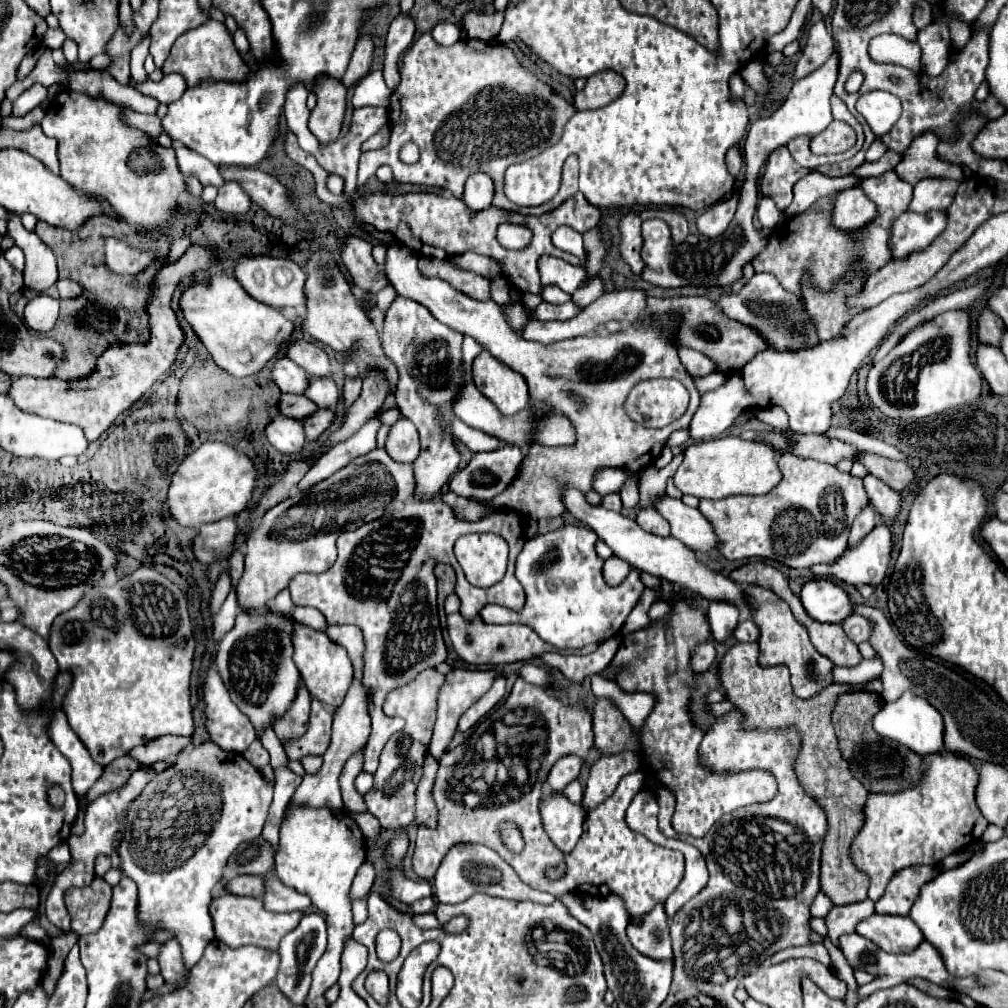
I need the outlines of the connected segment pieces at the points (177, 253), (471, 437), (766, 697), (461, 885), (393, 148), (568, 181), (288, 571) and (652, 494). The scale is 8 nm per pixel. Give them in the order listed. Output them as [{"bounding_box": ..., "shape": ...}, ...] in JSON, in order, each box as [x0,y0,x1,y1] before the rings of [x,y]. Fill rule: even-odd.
[{"bounding_box":[161,236,191,264],"shape":[[[186,236],[181,237],[178,240],[175,240],[173,243],[173,247],[170,249],[168,254],[169,257],[166,259],[161,259],[161,262],[164,264],[173,263],[174,261],[178,260],[188,249],[191,245],[189,238]]]},{"bounding_box":[448,417,500,453],"shape":[[[452,417],[452,419],[448,421],[448,427],[450,427],[452,433],[454,433],[470,451],[474,451],[474,453],[478,453],[478,451],[494,451],[494,449],[498,449],[498,445],[500,445],[500,441],[492,439],[490,435],[484,435],[482,431],[476,431],[476,429],[468,427],[466,423],[462,423],[462,421],[456,419],[456,417]]]},{"bounding_box":[720,643,870,905],"shape":[[[738,643],[734,645],[728,655],[724,655],[720,663],[720,681],[728,695],[728,701],[736,705],[738,711],[744,713],[744,727],[754,729],[776,729],[786,725],[796,725],[800,735],[804,735],[804,747],[800,749],[800,759],[796,763],[796,775],[804,789],[826,809],[828,815],[828,833],[822,847],[822,891],[836,903],[848,905],[864,901],[870,887],[870,877],[860,871],[850,857],[850,845],[856,833],[864,825],[864,805],[868,791],[860,781],[854,779],[850,773],[848,761],[842,757],[838,749],[838,741],[834,735],[834,727],[830,715],[836,705],[836,697],[844,693],[864,691],[866,683],[858,685],[844,685],[834,683],[824,693],[812,699],[800,699],[792,693],[790,687],[790,673],[784,665],[780,667],[760,667],[758,665],[758,643]]]},{"bounding_box":[434,843,554,905],"shape":[[[460,843],[452,847],[452,851],[448,851],[444,863],[440,865],[440,871],[434,877],[434,889],[434,895],[440,903],[462,903],[474,893],[486,893],[490,897],[502,897],[512,901],[534,901],[542,905],[550,905],[554,901],[554,895],[536,891],[522,883],[516,871],[496,851],[476,843]]]},{"bounding_box":[356,33,576,201],"shape":[[[424,33],[408,47],[402,59],[400,75],[402,81],[392,93],[388,107],[388,117],[392,123],[390,143],[378,151],[366,151],[360,155],[356,191],[376,173],[380,165],[390,165],[398,183],[440,187],[452,191],[454,197],[462,197],[462,187],[468,175],[482,171],[492,177],[496,199],[506,201],[502,187],[508,165],[530,159],[532,149],[556,145],[562,137],[566,121],[576,113],[574,105],[570,105],[562,95],[554,93],[552,87],[540,81],[534,73],[524,69],[514,51],[506,45],[488,45],[478,39],[462,39],[452,47],[444,47],[438,45],[430,33]],[[406,141],[414,141],[420,147],[420,161],[416,165],[406,165],[398,159],[398,151]]]},{"bounding_box":[496,171,578,215],"shape":[[[562,171],[562,185],[560,191],[556,193],[554,199],[550,199],[548,203],[540,205],[540,207],[518,207],[512,201],[508,201],[508,205],[496,205],[504,211],[516,211],[522,215],[544,215],[548,211],[552,211],[554,207],[558,207],[560,203],[564,203],[568,197],[572,197],[578,191],[578,171]]]},{"bounding_box":[238,449,414,609],"shape":[[[374,449],[362,457],[356,457],[356,461],[342,467],[328,479],[316,483],[312,489],[298,491],[298,495],[292,493],[288,499],[284,499],[282,503],[266,511],[266,515],[260,519],[260,525],[252,531],[252,535],[246,541],[248,553],[246,553],[244,575],[238,583],[238,605],[242,609],[248,609],[248,607],[264,609],[268,601],[276,597],[276,593],[288,587],[288,583],[296,573],[302,573],[302,571],[324,573],[336,561],[338,535],[342,535],[344,531],[354,531],[378,517],[384,517],[390,505],[404,503],[412,495],[412,483],[414,483],[412,465],[400,467],[400,463],[396,463],[384,449]]]},{"bounding_box":[640,446,685,507],"shape":[[[683,446],[682,453],[675,456],[664,469],[646,467],[640,471],[640,507],[654,507],[656,499],[666,495],[666,481],[674,476],[682,463],[685,448]]]}]

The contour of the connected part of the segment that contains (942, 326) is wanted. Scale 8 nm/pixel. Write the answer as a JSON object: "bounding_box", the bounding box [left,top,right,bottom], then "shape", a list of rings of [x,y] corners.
{"bounding_box":[866,309,982,419],"shape":[[[962,309],[944,311],[912,329],[882,361],[872,365],[866,379],[866,393],[870,403],[890,419],[924,419],[972,403],[982,393],[982,377],[970,359],[970,333],[972,319]]]}

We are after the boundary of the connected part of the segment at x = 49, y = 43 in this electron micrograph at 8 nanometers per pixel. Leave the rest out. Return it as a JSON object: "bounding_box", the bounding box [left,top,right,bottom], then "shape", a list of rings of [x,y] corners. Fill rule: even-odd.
{"bounding_box":[43,28,66,49],"shape":[[[48,28],[43,39],[43,43],[47,47],[54,47],[57,49],[62,46],[62,43],[66,38],[66,35],[60,28]]]}

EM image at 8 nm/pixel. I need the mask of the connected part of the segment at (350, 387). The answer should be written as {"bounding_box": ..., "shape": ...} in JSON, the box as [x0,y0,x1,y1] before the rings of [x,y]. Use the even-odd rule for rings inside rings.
{"bounding_box":[344,377,362,405],"shape":[[[346,377],[344,379],[344,403],[352,405],[362,391],[362,377]]]}

